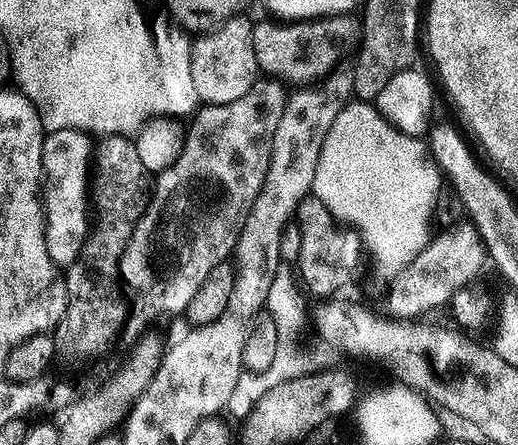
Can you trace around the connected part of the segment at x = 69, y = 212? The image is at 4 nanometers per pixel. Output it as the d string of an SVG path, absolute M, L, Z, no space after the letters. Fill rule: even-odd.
M70 128L69 130L57 130L56 132L48 132L43 138L43 183L41 185L41 199L43 201L43 221L45 222L45 246L49 250L49 258L53 258L56 269L63 270L63 268L70 269L71 263L80 259L83 243L87 241L89 235L89 220L87 224L87 171L92 171L93 168L93 140L91 140L86 131L82 128Z

